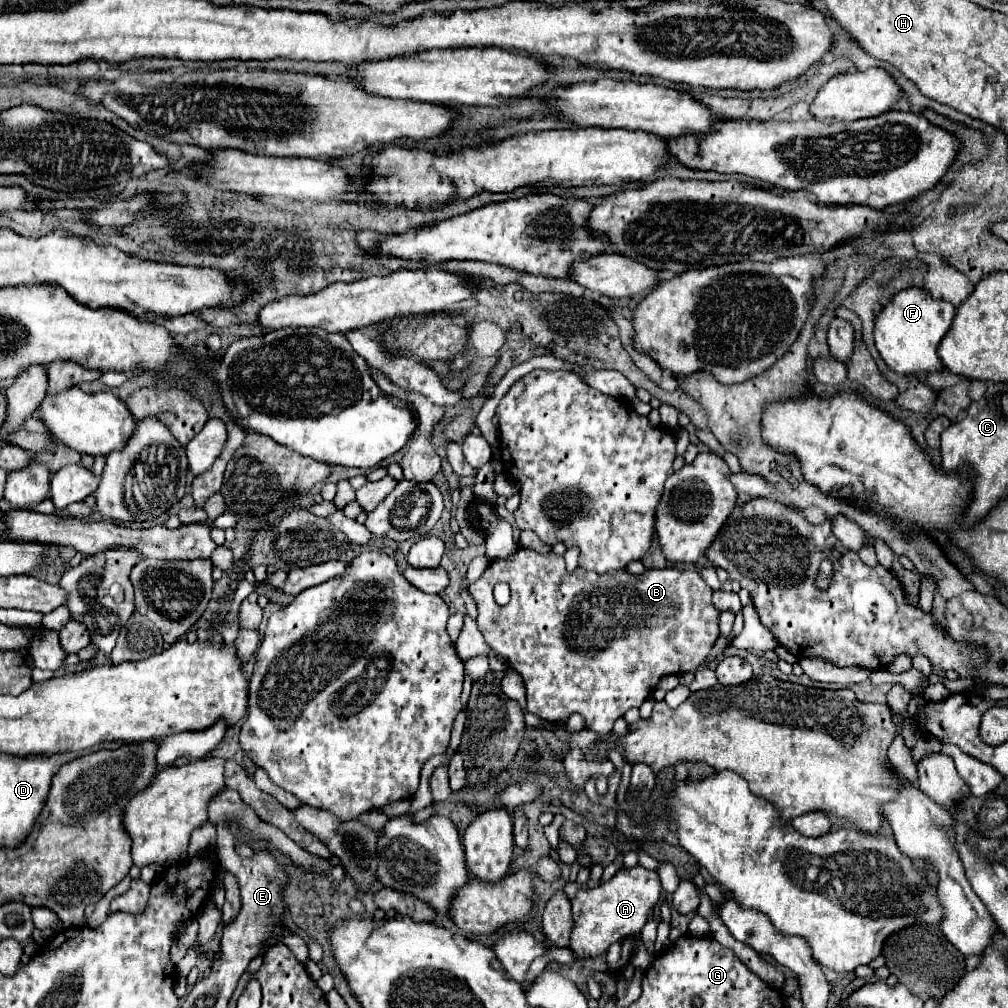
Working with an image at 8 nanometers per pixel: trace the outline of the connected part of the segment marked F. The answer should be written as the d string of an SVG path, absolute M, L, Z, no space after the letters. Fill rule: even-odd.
M911 286L897 292L875 316L873 338L875 346L885 360L885 364L901 374L915 376L917 372L935 372L943 370L943 364L937 356L937 346L951 328L955 316L955 306L947 300L935 300L925 288Z

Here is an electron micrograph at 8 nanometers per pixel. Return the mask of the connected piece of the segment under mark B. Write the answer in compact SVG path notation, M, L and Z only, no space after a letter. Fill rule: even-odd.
M523 548L517 550L515 554L511 554L511 558L507 560L493 560L489 564L489 568L483 572L483 576L473 582L469 586L469 594L473 596L479 616L477 616L477 624L479 624L479 632L483 634L485 642L505 658L505 662L521 674L523 684L527 688L527 710L545 718L545 720L567 720L571 714L581 714L587 720L587 728L593 732L599 732L601 736L607 736L613 728L613 722L617 718L621 718L629 708L639 708L645 698L649 696L649 692L657 686L657 682L667 676L667 674L681 674L681 672L695 672L701 662L705 660L705 656L711 652L717 636L719 636L719 626L717 626L717 610L711 602L711 588L705 584L705 580L695 572L695 570L677 570L677 568L647 568L641 574L629 574L627 570L613 570L613 572L605 572L605 574L597 574L597 572L589 572L585 568L575 568L575 572L567 572L563 556L557 556L553 552L549 554L539 554L535 550ZM497 582L505 582L511 588L511 600L505 606L497 606L495 598L493 598L493 586Z

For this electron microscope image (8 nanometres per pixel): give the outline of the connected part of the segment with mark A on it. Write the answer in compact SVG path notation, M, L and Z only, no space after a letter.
M635 866L629 870L619 870L611 880L601 882L595 888L579 890L571 898L573 930L569 936L569 950L575 958L601 956L611 944L625 936L637 934L643 924L649 920L651 908L659 902L661 882L655 870Z

